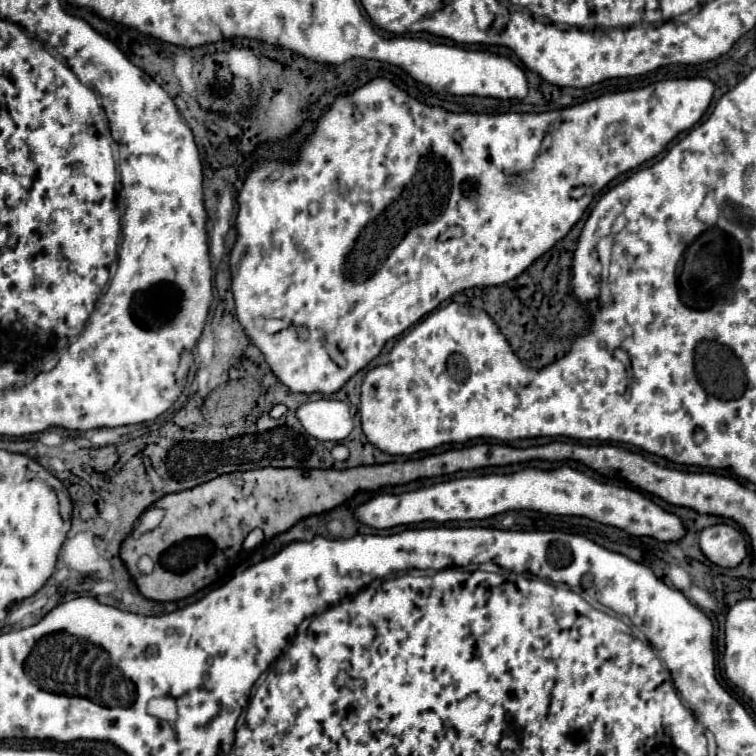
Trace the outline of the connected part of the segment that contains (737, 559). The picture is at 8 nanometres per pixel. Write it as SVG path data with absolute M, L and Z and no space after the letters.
M724 523L708 527L700 533L700 549L712 563L720 567L738 567L748 555L744 535L738 533L738 529L734 529L732 525Z

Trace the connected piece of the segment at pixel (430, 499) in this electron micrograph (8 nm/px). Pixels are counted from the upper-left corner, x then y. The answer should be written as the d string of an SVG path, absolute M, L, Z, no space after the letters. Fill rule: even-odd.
M560 465L556 469L536 469L526 467L510 475L478 475L434 483L428 487L420 487L416 491L406 491L400 495L380 493L370 501L358 505L354 515L360 523L366 523L374 529L390 529L396 525L422 523L422 521L470 521L470 519L486 519L512 509L530 509L548 515L580 515L592 521L612 525L628 531L636 537L652 537L656 541L680 541L686 535L682 519L674 513L664 511L660 505L652 503L640 491L600 483L594 477L572 469L570 465Z

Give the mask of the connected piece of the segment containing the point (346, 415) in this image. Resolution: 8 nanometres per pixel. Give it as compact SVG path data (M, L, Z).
M336 399L306 403L296 411L296 415L306 427L306 433L319 441L340 442L354 428L350 407Z

